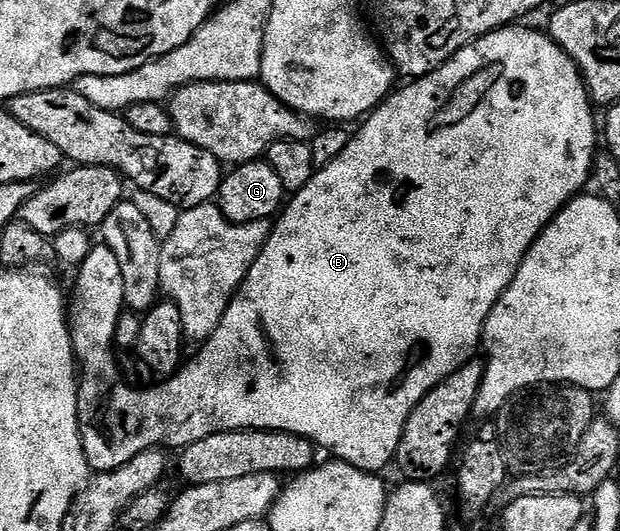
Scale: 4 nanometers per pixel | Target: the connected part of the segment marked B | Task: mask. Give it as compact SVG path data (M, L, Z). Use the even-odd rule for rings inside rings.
M511 24L491 34L483 34L431 74L407 81L403 90L398 88L387 94L359 125L363 126L351 133L348 148L344 148L332 164L315 169L306 187L297 191L291 202L289 199L285 203L260 256L256 256L248 276L224 312L224 320L220 320L208 341L201 343L199 350L202 351L171 378L154 384L158 386L151 390L130 388L116 364L111 348L120 316L124 314L124 276L120 276L120 264L112 248L105 244L91 245L86 259L76 267L78 279L74 282L74 299L68 302L70 339L74 361L80 371L78 427L91 471L115 470L128 464L142 450L166 446L185 448L196 444L196 440L204 440L204 436L226 434L229 430L279 430L295 434L313 442L315 447L331 450L337 461L371 472L382 472L389 462L391 465L395 461L400 436L404 424L408 424L408 416L412 416L412 408L416 408L432 388L475 357L474 349L479 349L484 324L508 284L512 284L524 256L541 236L542 229L587 189L592 178L596 151L600 146L600 126L596 118L594 122L596 107L590 100L586 79L545 29L533 30L522 25L526 24Z

